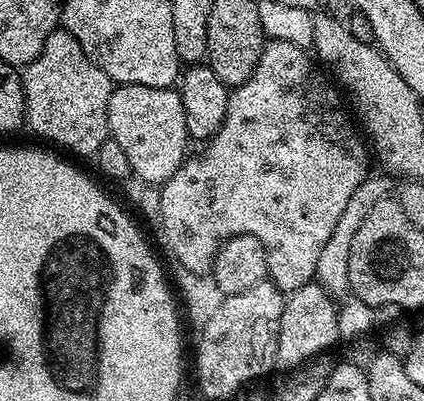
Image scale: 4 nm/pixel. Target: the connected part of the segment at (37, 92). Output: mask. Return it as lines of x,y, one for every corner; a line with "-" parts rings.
57,29
49,33
45,49
33,62
22,68
25,123
35,135
72,151
75,155
94,157
109,138
109,97
113,90
111,78
77,45
73,33

